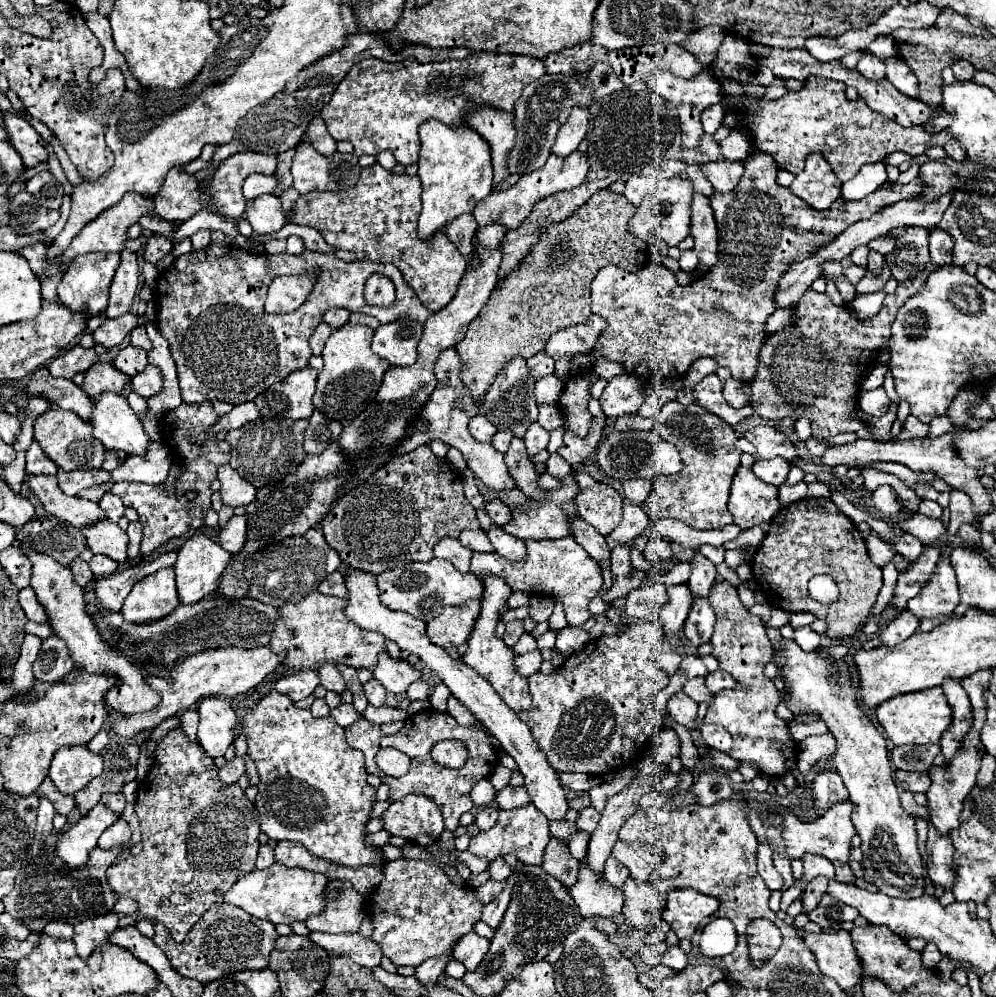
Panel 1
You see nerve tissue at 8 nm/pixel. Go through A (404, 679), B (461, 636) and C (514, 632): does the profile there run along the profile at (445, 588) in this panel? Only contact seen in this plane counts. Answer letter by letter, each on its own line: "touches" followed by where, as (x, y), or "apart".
A: apart
B: touches (452, 606)
C: apart

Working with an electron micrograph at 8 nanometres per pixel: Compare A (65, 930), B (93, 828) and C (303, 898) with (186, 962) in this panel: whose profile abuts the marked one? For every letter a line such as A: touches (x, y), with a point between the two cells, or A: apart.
A: apart
B: apart
C: touches (249, 913)

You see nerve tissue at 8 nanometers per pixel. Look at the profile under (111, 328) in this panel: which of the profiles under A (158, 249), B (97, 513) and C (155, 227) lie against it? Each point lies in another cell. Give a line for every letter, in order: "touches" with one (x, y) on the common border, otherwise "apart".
A: apart
B: apart
C: apart

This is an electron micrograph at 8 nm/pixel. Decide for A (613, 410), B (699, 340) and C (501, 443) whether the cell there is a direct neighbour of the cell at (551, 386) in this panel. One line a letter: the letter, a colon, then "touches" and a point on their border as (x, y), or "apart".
A: apart
B: apart
C: apart

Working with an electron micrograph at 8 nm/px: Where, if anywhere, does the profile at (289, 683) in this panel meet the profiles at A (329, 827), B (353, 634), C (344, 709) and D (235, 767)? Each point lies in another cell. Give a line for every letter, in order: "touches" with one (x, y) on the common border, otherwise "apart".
A: touches (285, 695)
B: touches (306, 668)
C: apart
D: apart

